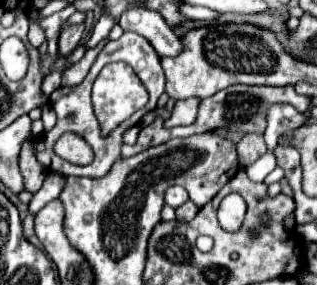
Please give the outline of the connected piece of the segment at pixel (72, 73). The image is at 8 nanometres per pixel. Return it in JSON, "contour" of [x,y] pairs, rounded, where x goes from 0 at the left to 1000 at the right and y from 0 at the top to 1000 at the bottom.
{"contour":[[[309,154],[309,161],[290,168],[290,175],[271,175],[271,189],[259,196],[259,211],[252,211],[246,225],[221,232],[221,239],[202,253],[202,267],[196,267],[196,302],[233,302],[233,295],[246,295],[246,288],[278,260],[278,246],[284,246],[284,232],[297,225],[297,211],[303,211],[303,196],[309,196],[315,175],[322,175],[322,154]]]}

